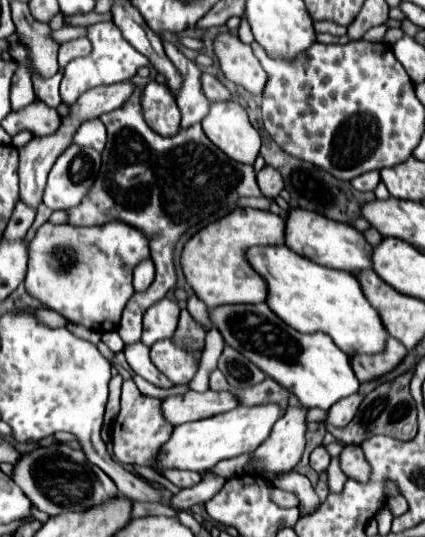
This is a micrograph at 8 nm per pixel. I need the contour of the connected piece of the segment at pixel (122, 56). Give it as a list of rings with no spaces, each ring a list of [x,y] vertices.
[[[99,22],[87,28],[87,38],[93,44],[93,50],[85,58],[75,58],[65,66],[65,76],[60,83],[60,95],[62,102],[73,104],[83,92],[95,86],[103,84],[115,84],[121,80],[127,80],[129,76],[135,76],[139,66],[151,66],[141,52],[137,52],[123,36],[121,30],[113,22]]]

